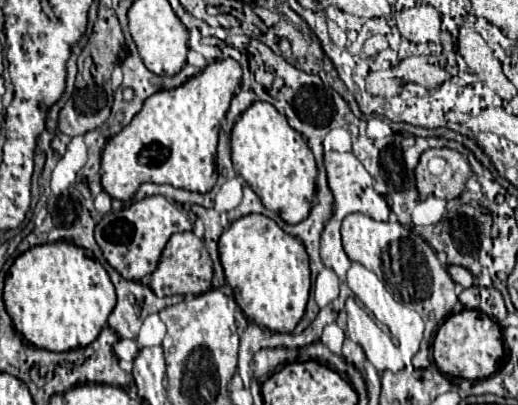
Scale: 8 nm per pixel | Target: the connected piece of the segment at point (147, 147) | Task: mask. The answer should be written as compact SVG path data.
M223 59L207 65L199 77L177 89L151 95L131 123L107 141L101 157L103 189L117 201L131 201L143 183L167 183L177 189L209 193L217 183L215 149L219 123L239 83L239 63Z

